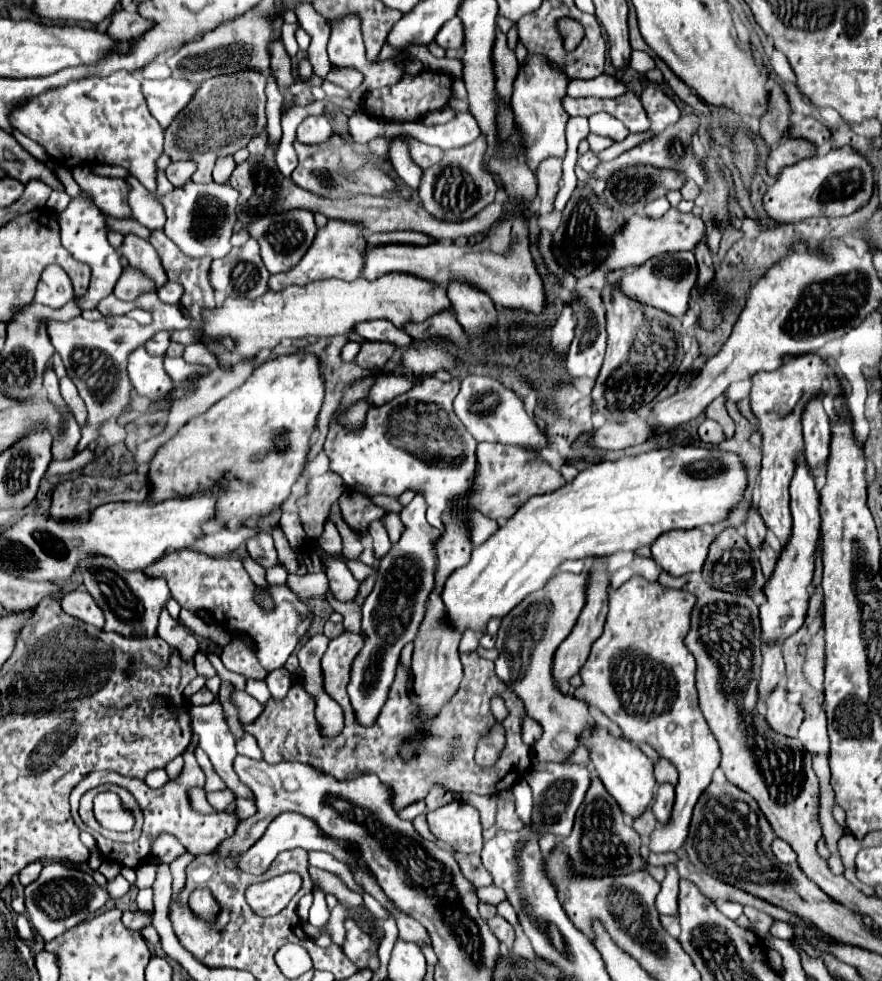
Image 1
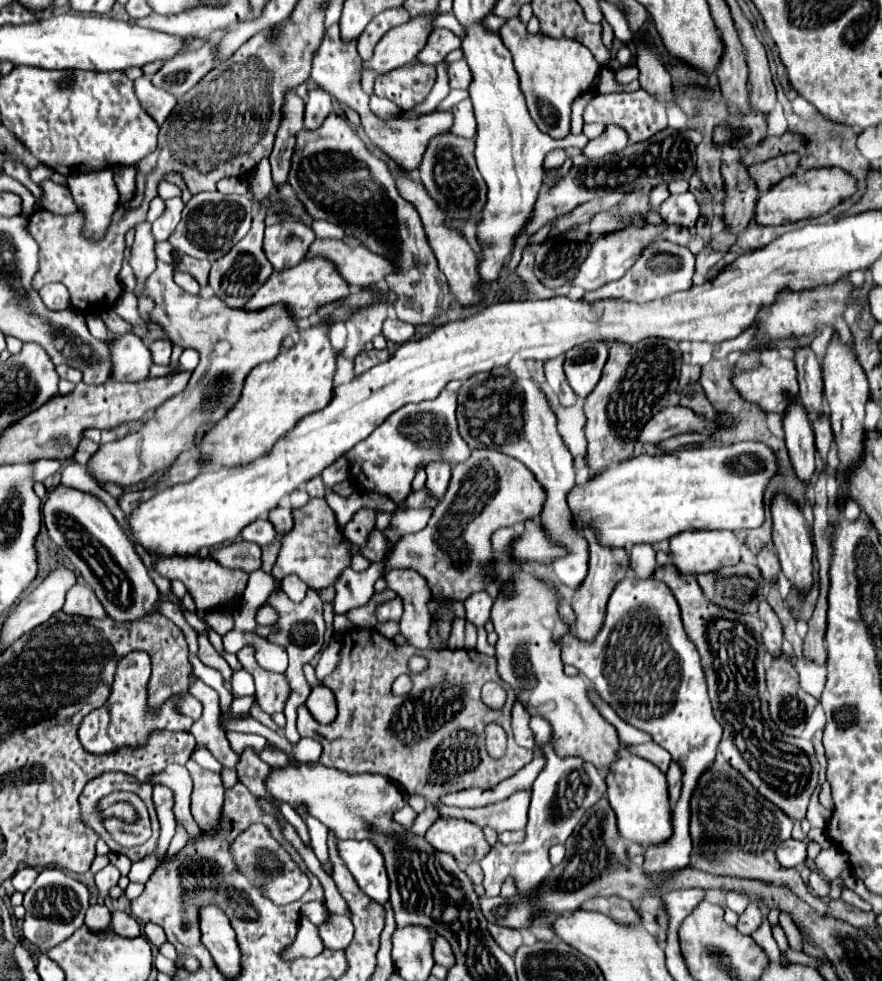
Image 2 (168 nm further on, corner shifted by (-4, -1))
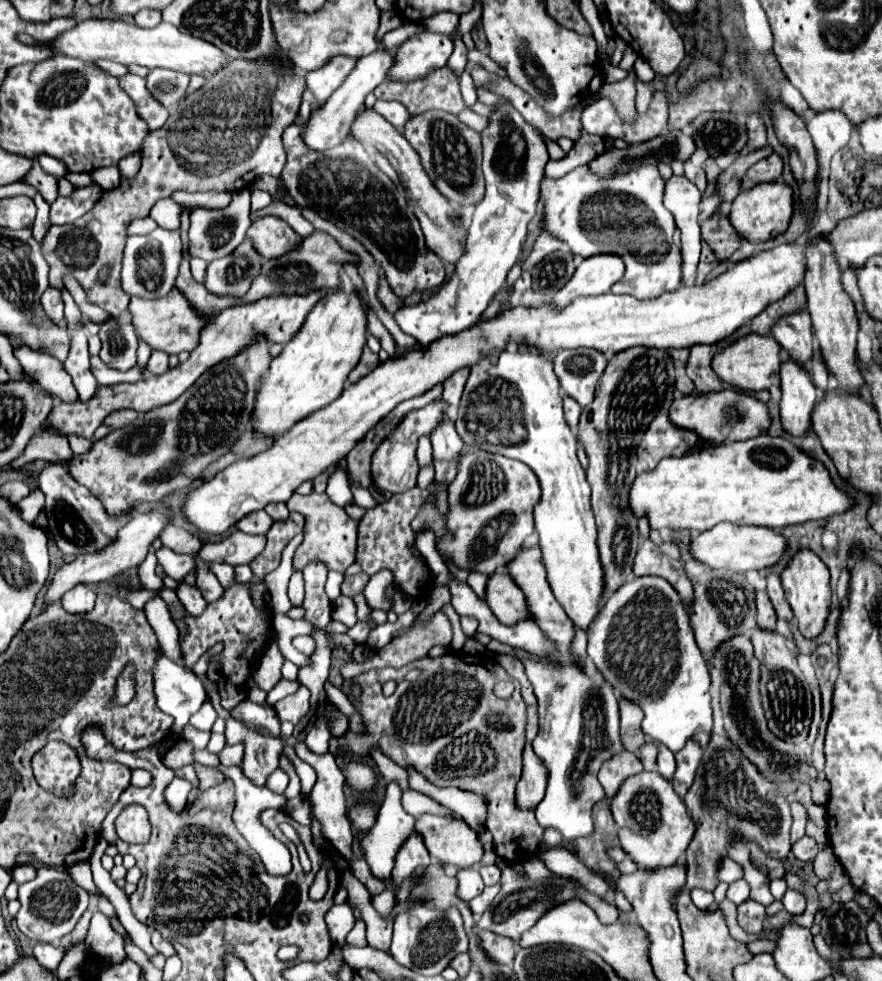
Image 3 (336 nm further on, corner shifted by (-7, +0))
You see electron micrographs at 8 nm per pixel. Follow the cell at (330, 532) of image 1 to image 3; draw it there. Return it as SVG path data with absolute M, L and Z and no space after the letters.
M336 466L334 472L330 474L330 480L328 480L326 486L326 494L334 504L340 504L342 508L354 504L354 496L352 496L352 492L348 488L346 470L342 466Z

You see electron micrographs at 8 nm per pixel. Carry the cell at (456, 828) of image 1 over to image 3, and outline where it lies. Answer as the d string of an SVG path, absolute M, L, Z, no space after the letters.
M424 814L416 820L416 832L422 834L428 852L442 864L470 868L480 864L484 856L478 834L464 820Z

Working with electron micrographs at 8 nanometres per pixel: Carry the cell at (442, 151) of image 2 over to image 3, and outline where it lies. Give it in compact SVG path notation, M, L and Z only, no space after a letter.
M430 110L412 116L404 126L404 136L412 148L420 154L422 166L442 196L454 206L476 206L484 198L484 176L482 176L482 152L480 134L458 122L454 114L442 110Z

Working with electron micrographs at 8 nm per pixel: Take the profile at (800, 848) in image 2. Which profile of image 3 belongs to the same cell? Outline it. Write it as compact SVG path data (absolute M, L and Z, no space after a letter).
M804 836L804 838L800 838L798 842L792 844L792 854L794 854L798 860L802 860L802 862L814 860L814 856L818 854L818 850L820 850L820 846L818 846L816 840L810 838L810 836Z

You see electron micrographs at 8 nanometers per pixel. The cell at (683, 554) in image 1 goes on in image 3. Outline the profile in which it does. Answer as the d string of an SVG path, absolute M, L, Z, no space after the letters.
M718 524L712 530L706 530L702 534L696 534L690 540L690 554L698 562L720 570L728 568L734 572L746 572L746 570L760 570L766 566L772 566L778 562L786 548L786 540L778 530L760 528L760 526L736 526L736 524Z

